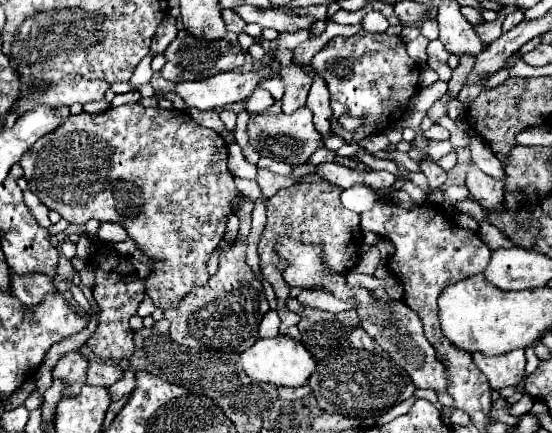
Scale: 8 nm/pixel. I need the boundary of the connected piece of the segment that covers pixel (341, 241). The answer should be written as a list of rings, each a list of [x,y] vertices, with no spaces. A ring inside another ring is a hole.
[[[308,176],[302,184],[280,190],[278,194],[274,194],[268,200],[268,204],[266,204],[268,222],[266,222],[264,234],[260,238],[260,244],[258,244],[258,254],[260,254],[262,276],[264,276],[264,280],[268,280],[272,284],[280,306],[284,304],[284,300],[290,294],[290,286],[284,280],[284,270],[288,268],[288,262],[282,256],[278,256],[278,252],[274,250],[274,246],[280,238],[286,236],[286,238],[292,238],[292,240],[298,240],[304,244],[322,246],[324,266],[330,272],[346,274],[346,270],[356,266],[358,256],[352,250],[352,246],[360,244],[360,216],[342,206],[340,192],[342,192],[342,188],[328,184],[326,180],[322,180],[318,176]]]

